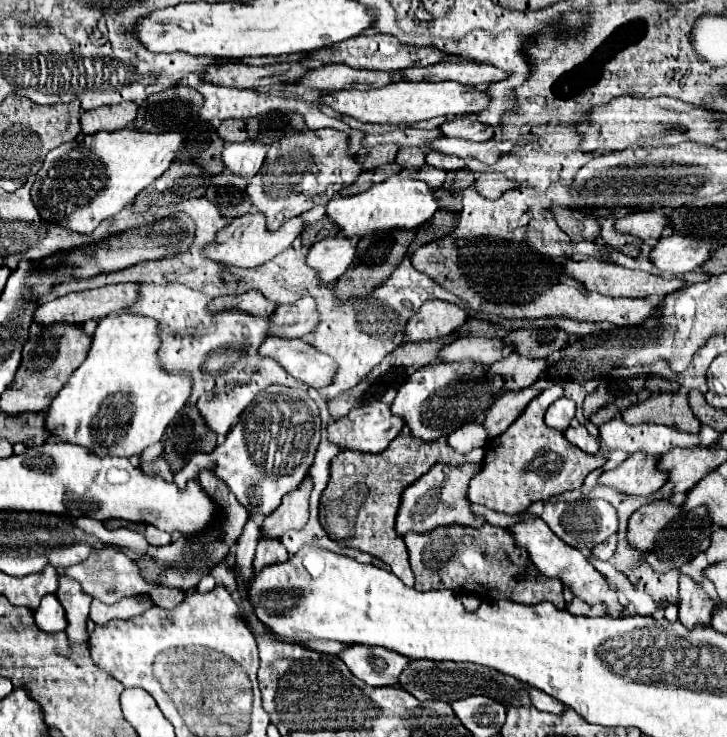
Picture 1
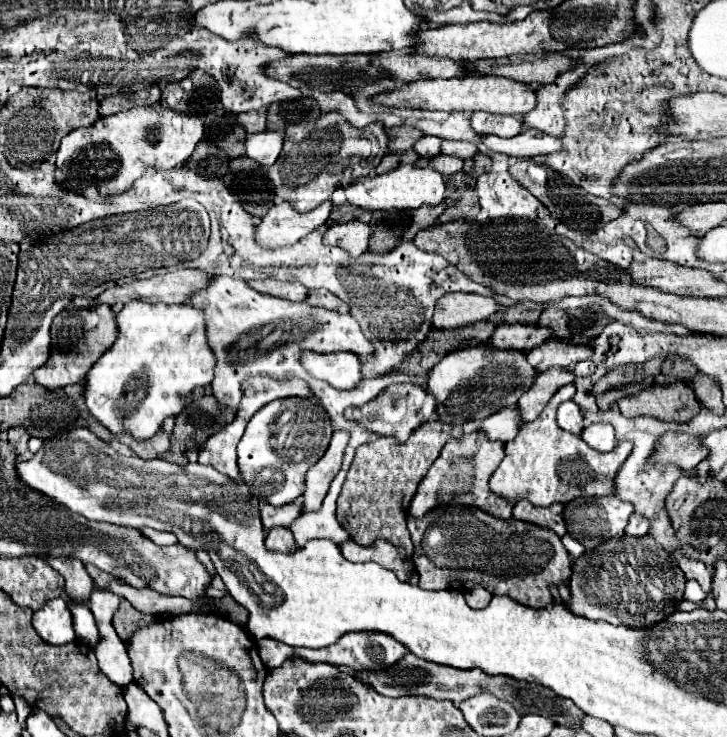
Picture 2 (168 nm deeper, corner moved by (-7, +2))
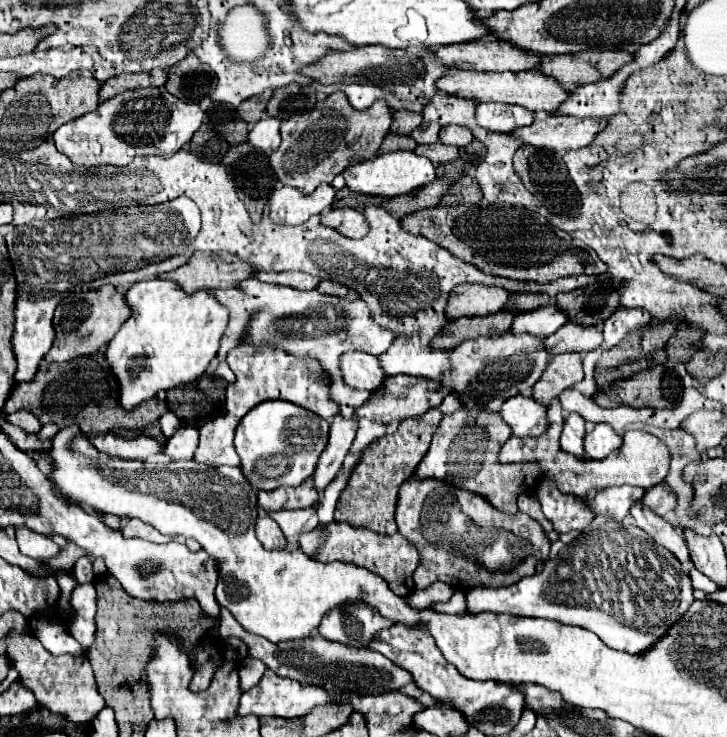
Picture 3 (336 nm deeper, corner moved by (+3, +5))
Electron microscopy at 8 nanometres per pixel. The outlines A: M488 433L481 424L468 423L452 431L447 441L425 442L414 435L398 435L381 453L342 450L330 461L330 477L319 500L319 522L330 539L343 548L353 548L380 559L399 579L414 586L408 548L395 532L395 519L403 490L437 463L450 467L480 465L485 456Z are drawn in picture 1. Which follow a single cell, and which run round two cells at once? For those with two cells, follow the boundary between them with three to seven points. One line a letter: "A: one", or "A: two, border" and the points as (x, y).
A: two, border (446, 442), (459, 453), (466, 453), (475, 446), (483, 448)

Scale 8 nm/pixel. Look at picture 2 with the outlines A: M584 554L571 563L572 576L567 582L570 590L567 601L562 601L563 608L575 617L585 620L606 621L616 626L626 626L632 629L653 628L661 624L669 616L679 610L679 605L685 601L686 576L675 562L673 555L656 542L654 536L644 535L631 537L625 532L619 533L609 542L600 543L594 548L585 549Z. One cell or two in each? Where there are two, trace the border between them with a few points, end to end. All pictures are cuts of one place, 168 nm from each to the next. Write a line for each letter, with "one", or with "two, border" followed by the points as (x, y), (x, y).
A: one

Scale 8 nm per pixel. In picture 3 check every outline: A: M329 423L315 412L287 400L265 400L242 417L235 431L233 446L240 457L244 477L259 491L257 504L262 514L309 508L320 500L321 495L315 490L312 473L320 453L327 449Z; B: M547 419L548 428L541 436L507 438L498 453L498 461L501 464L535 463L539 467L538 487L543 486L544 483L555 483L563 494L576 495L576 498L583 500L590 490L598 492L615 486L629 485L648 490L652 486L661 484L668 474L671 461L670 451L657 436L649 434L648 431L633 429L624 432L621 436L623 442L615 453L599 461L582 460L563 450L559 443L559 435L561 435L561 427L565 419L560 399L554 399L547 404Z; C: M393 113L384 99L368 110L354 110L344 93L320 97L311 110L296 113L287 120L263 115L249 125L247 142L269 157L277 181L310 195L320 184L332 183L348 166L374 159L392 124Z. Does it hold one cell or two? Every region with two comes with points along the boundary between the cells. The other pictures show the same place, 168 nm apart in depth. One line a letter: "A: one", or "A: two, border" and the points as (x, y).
A: two, border (311, 477), (305, 478), (297, 486), (280, 486), (275, 489), (259, 491)
B: one
C: two, border (281, 121), (279, 145), (267, 155)

